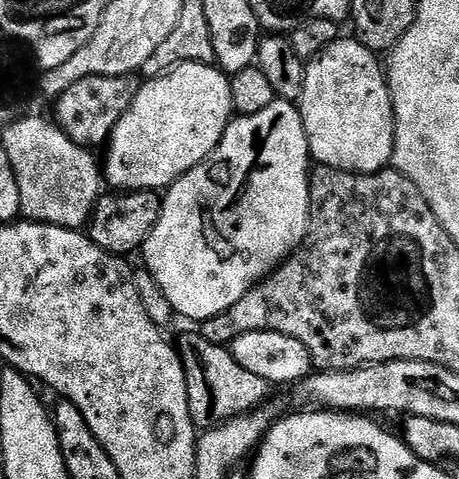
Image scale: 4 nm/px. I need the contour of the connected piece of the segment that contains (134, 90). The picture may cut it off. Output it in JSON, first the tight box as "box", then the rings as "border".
{"box":[54,73,142,148],"border":[[[135,73],[116,76],[87,76],[76,84],[62,92],[55,99],[56,114],[54,121],[74,144],[85,148],[103,147],[112,137],[118,120],[130,108],[134,96],[139,92],[142,85],[141,79]]]}

